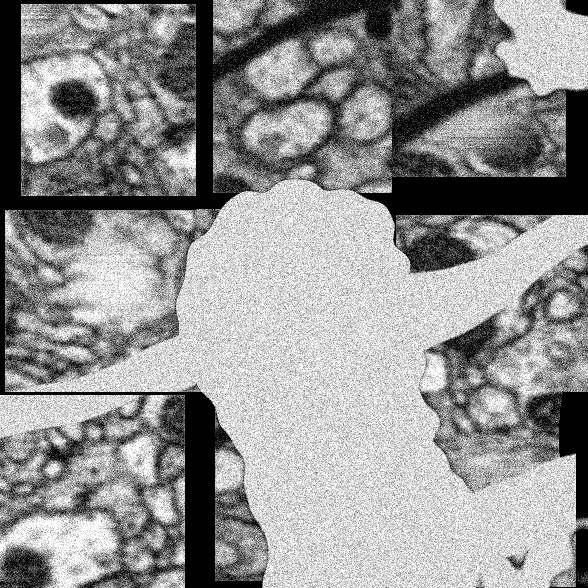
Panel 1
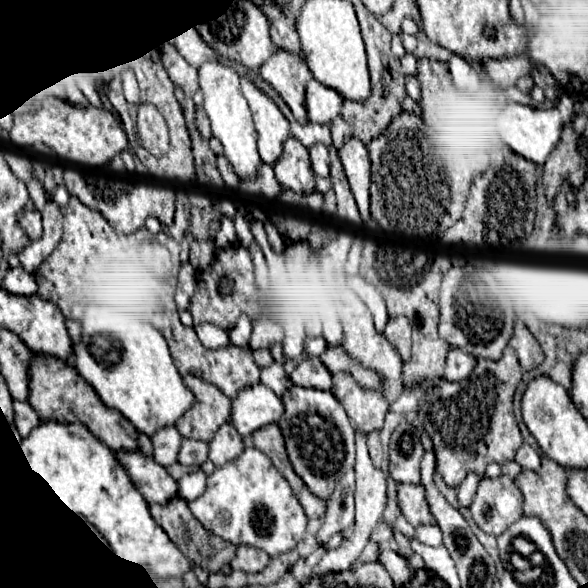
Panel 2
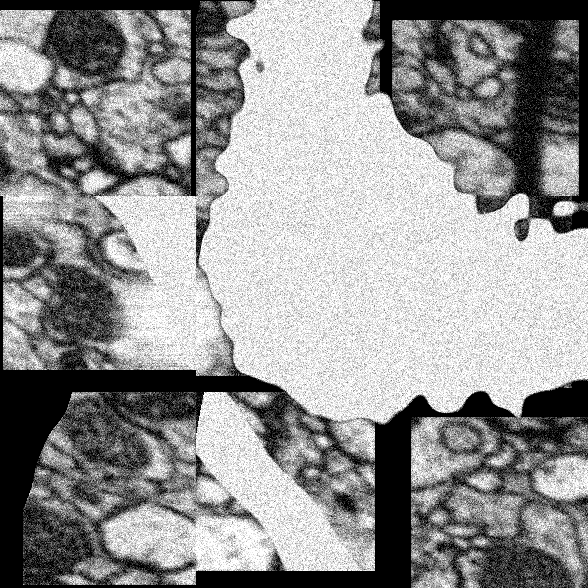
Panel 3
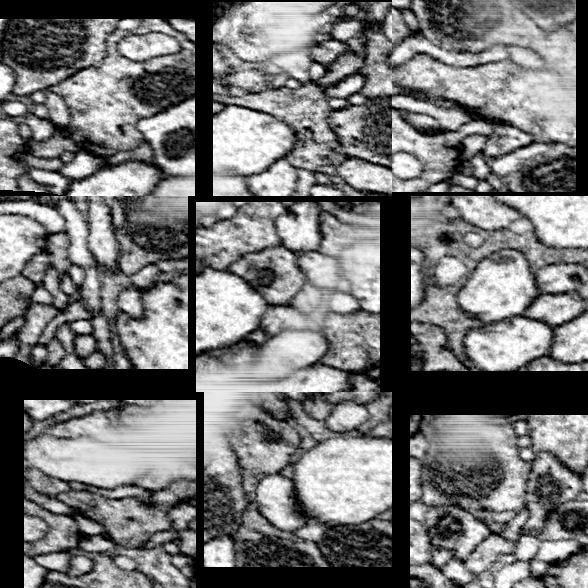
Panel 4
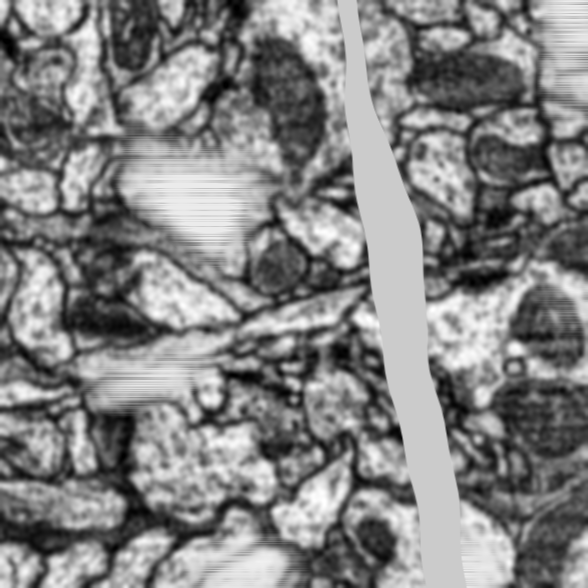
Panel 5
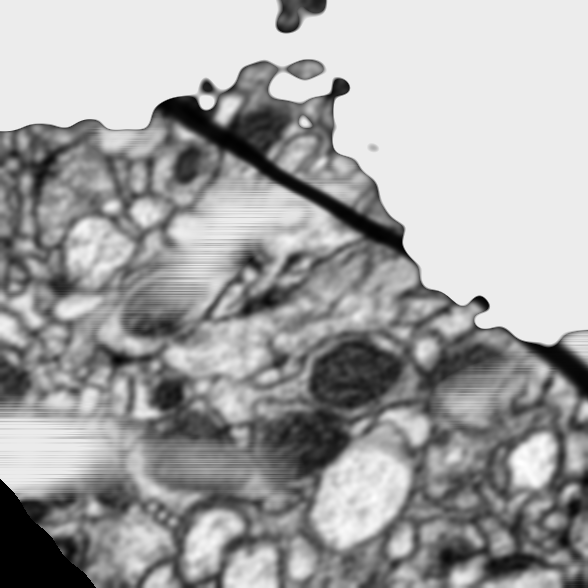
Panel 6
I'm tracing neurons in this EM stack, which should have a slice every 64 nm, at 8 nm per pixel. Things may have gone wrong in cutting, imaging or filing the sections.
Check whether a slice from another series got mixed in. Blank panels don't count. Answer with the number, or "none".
5

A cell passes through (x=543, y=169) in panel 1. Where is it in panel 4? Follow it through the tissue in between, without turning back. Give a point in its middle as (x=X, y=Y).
(x=417, y=446)

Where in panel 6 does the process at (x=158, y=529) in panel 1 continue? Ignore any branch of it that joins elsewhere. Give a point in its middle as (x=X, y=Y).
(x=136, y=174)

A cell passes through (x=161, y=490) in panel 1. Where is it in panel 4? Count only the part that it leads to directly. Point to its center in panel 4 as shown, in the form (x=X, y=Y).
(x=322, y=269)

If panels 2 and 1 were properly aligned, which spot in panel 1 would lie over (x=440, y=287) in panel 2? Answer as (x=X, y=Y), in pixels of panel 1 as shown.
(x=471, y=169)

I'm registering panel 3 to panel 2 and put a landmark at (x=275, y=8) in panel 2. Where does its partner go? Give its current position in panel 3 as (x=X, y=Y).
(x=86, y=556)

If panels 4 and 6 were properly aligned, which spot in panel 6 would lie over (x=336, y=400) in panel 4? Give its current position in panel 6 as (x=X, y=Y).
(x=420, y=551)

